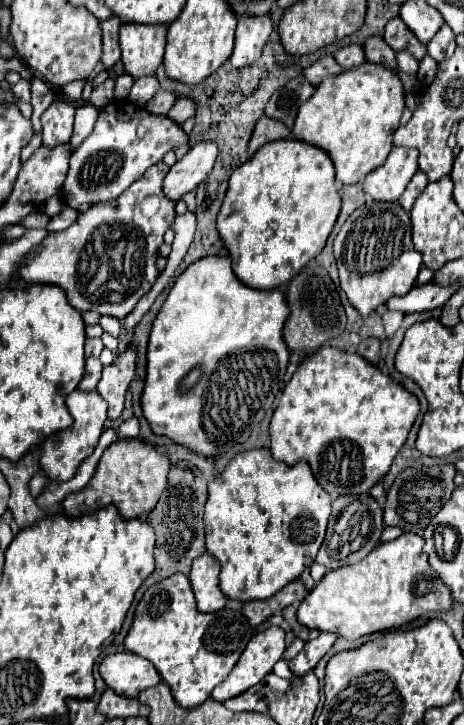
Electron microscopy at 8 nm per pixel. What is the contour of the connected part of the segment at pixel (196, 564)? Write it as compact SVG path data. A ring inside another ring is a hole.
M203 554L193 560L189 580L201 612L217 612L227 602L227 596L219 588L219 570L221 566L211 554Z

